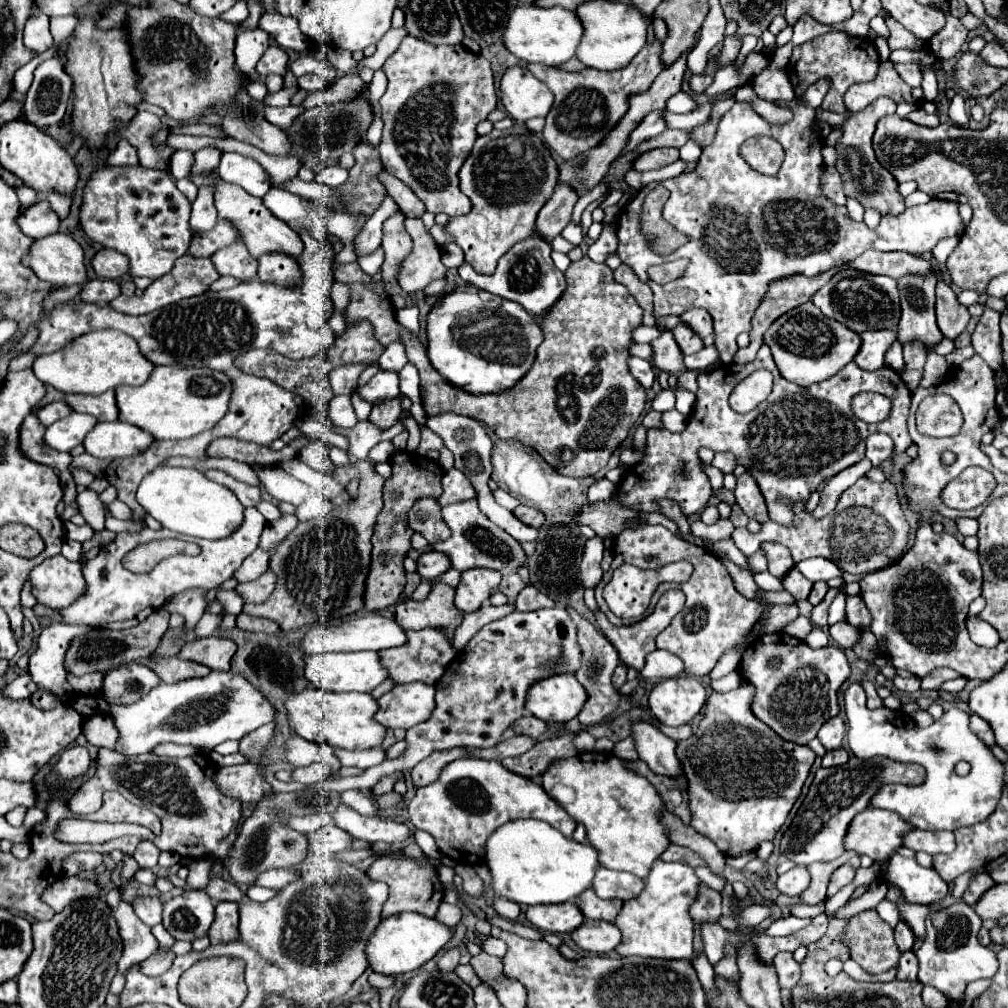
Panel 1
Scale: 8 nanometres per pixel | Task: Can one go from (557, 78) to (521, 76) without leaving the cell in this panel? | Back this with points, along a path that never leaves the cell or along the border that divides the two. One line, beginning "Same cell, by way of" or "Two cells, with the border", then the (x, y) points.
Two cells, with the border (526, 66), (539, 81), (546, 83), (547, 87), (553, 92), (553, 106), (549, 114), (544, 118)

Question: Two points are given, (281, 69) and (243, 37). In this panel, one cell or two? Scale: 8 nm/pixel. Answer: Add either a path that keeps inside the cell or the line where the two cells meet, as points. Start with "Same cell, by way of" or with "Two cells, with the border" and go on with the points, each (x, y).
Two cells, with the border (259, 79), (255, 67), (257, 66), (258, 60), (261, 59), (261, 57), (265, 54), (266, 48), (269, 48), (270, 45)

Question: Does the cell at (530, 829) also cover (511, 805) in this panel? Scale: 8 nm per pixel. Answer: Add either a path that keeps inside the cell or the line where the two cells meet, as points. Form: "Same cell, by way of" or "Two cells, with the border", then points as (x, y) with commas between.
Two cells, with the border (484, 864), (486, 844), (489, 837), (501, 825), (509, 821), (530, 818), (546, 821), (555, 829), (558, 829), (565, 837), (572, 838)

